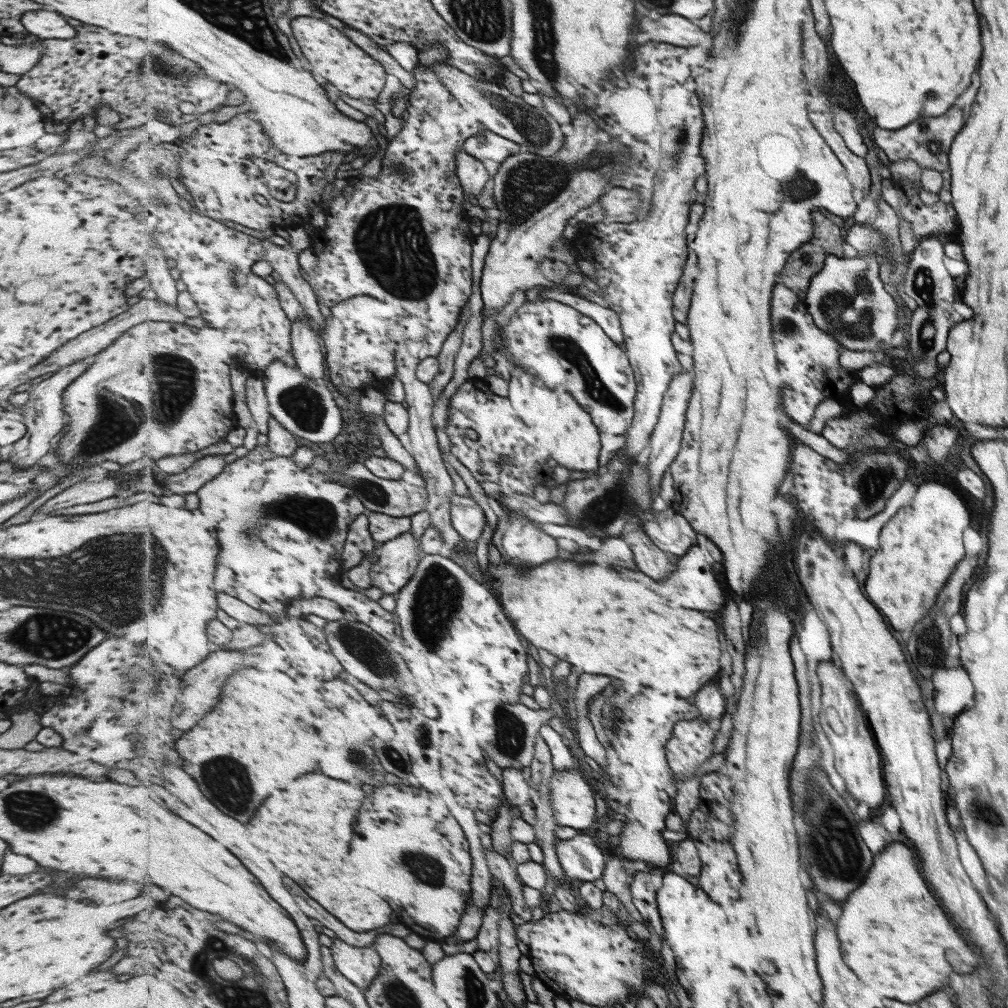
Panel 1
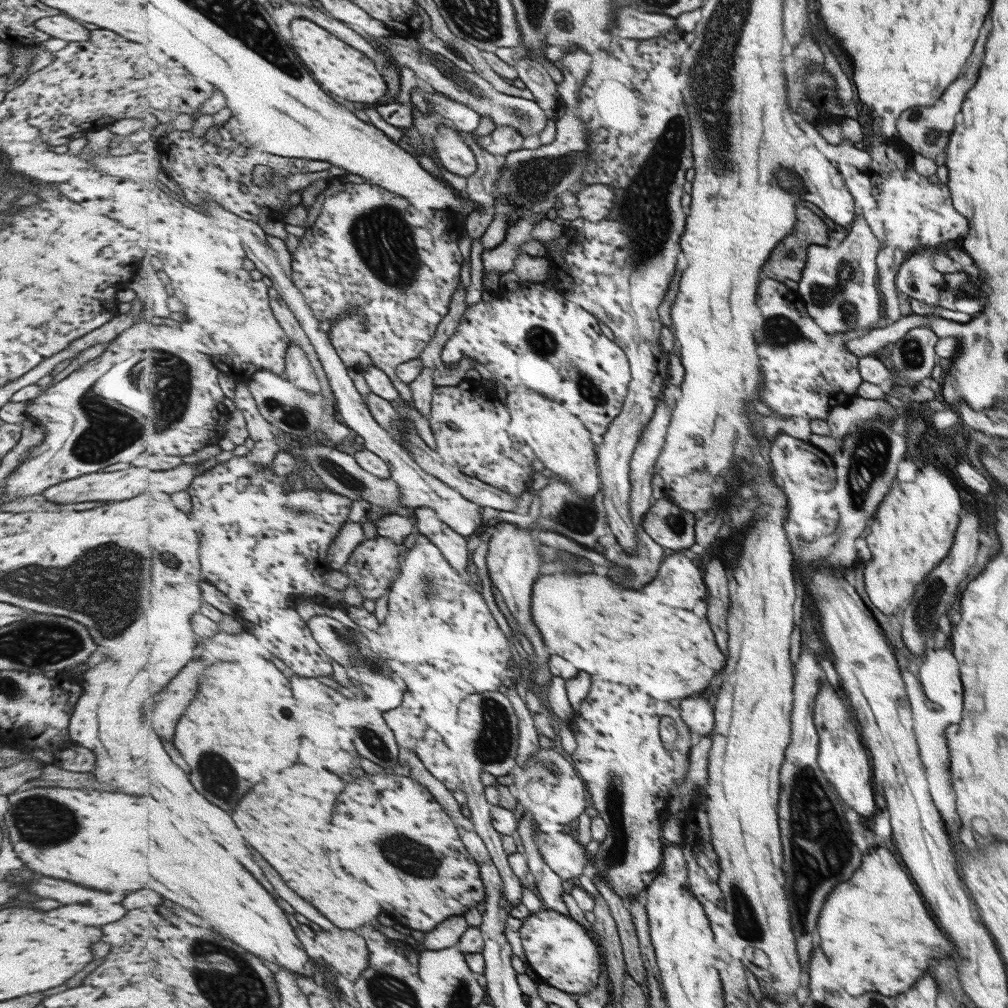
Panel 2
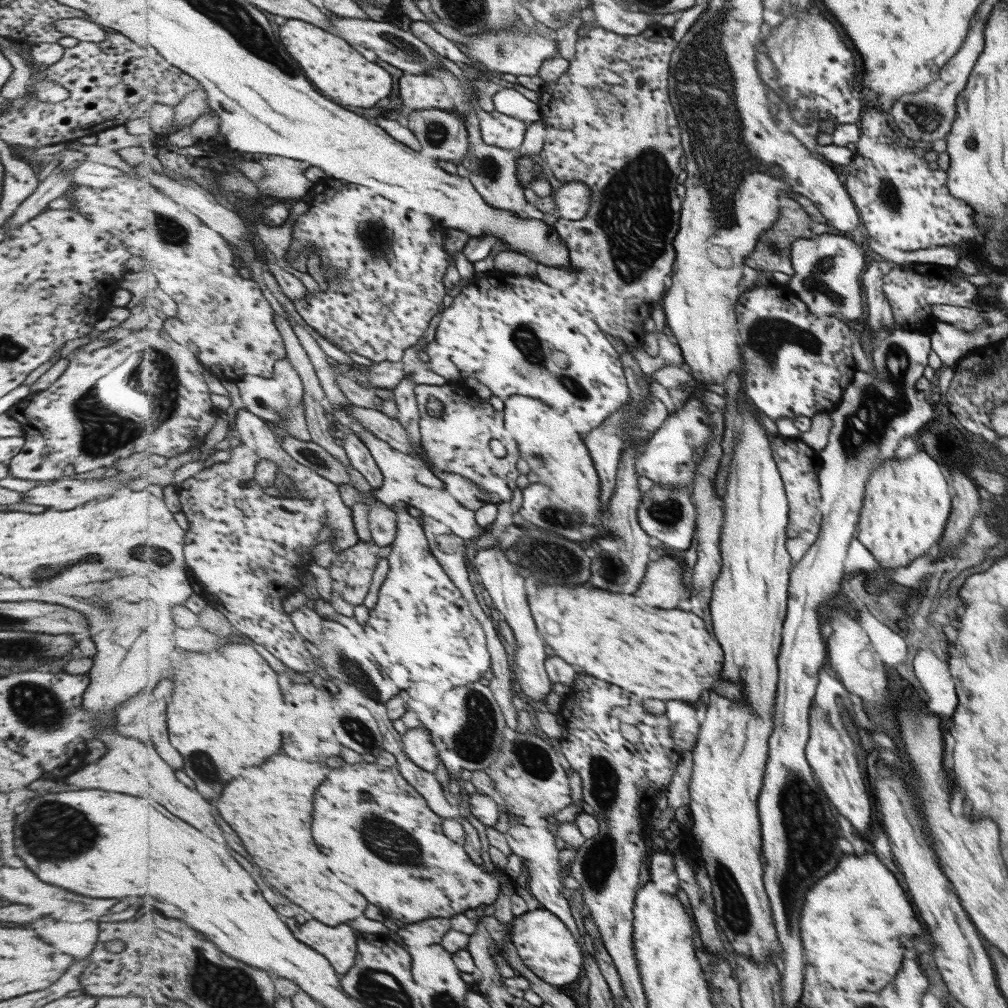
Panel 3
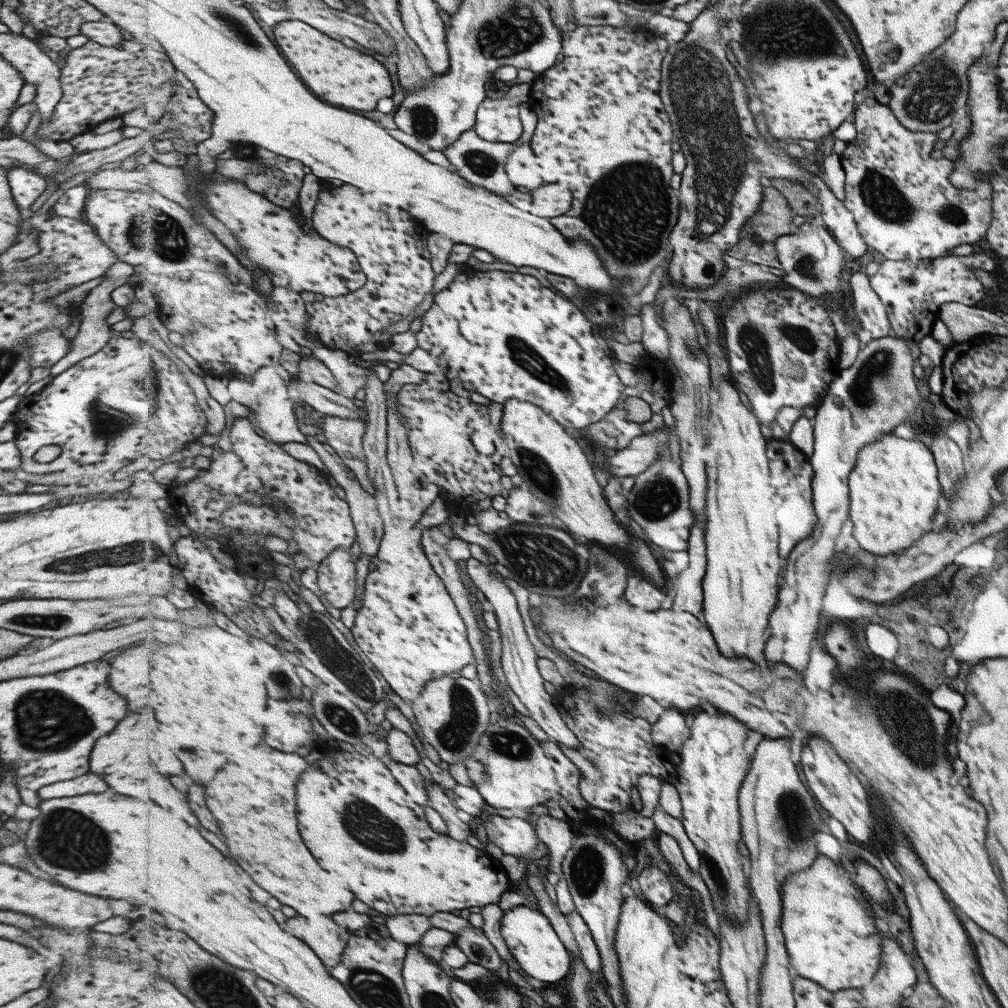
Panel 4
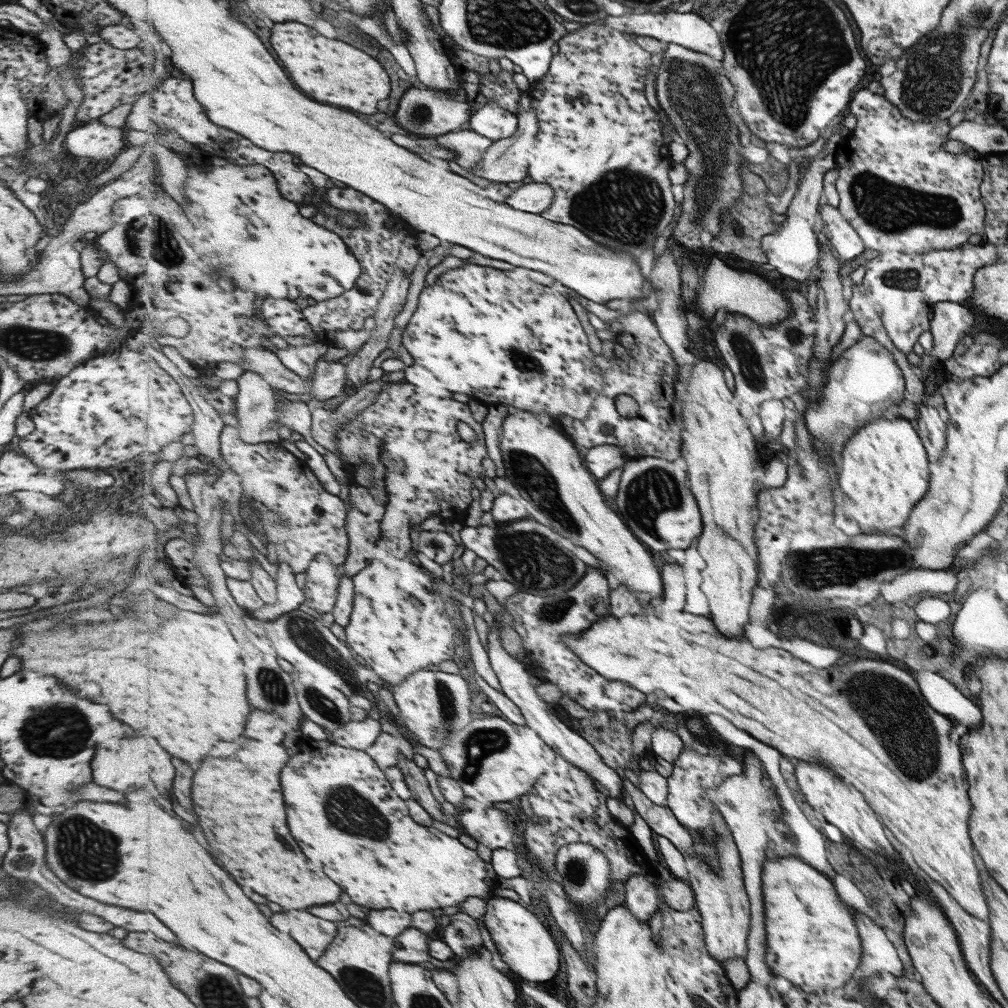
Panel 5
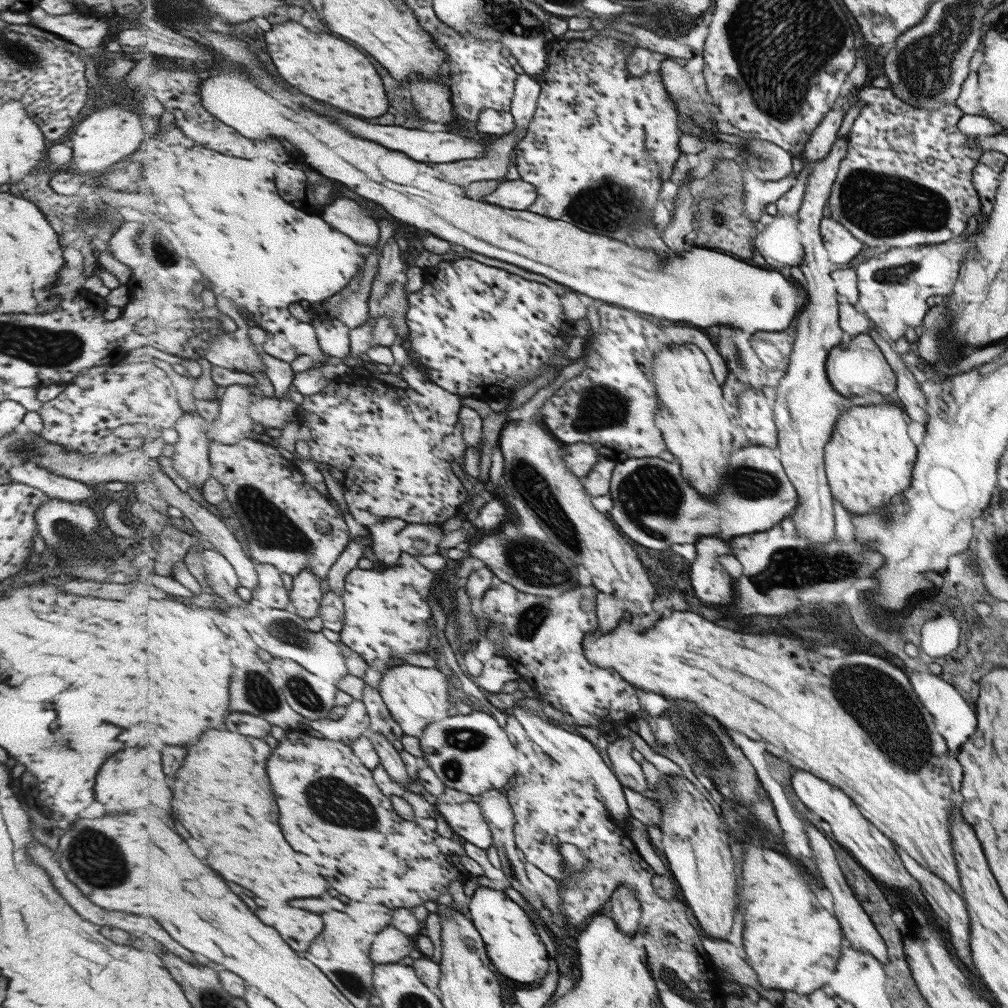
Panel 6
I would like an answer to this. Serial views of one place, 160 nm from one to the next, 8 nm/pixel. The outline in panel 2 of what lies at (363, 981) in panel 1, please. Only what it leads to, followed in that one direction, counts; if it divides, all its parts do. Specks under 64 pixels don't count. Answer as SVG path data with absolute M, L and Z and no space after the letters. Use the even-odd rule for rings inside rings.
M321 929L315 937L307 936L303 930L297 931L308 955L316 960L322 958L350 981L357 980L368 969L370 952L365 942L353 930L327 932Z

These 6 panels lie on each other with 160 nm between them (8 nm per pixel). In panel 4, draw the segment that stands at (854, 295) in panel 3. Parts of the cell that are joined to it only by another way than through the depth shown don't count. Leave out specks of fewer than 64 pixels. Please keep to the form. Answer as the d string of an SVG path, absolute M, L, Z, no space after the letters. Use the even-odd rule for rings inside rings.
M808 220L799 226L799 234L780 236L776 247L778 248L779 260L782 262L785 276L784 285L812 296L821 301L823 294L831 294L831 298L839 300L843 293L839 290L839 276L846 261L843 257L846 252L834 241L834 238L822 227L810 225Z

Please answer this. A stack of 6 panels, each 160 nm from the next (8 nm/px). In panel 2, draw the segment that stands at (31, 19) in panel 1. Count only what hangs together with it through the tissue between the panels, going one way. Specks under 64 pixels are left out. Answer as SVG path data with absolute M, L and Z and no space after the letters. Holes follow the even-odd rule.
M65 14L37 19L34 27L51 38L59 38L65 42L81 42L89 38L89 30Z

